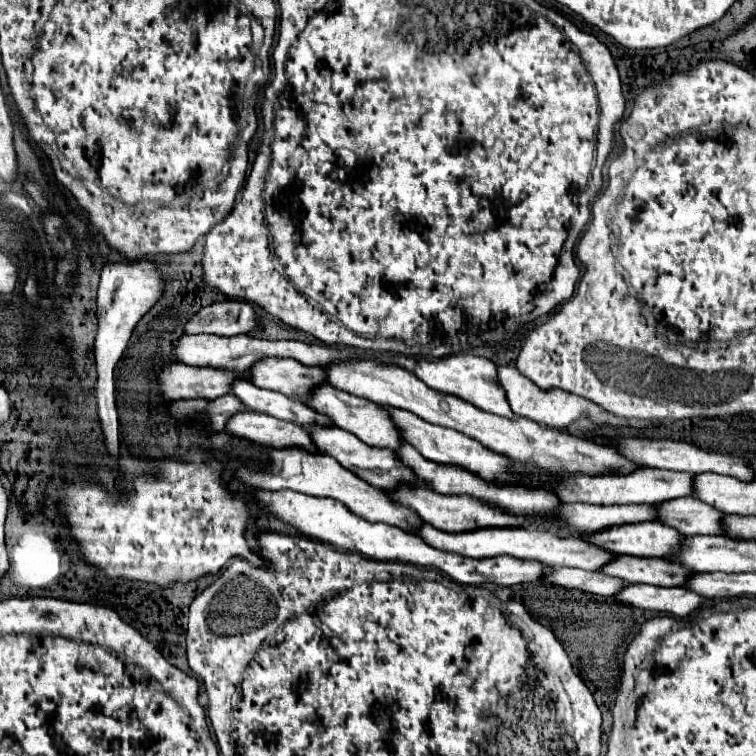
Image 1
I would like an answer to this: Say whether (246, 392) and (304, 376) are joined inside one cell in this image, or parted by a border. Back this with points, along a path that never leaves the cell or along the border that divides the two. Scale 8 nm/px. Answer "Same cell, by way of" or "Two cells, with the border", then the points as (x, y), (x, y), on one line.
Two cells, with the border (249, 380), (256, 387), (279, 391), (288, 397), (303, 400)

